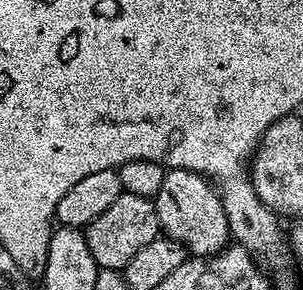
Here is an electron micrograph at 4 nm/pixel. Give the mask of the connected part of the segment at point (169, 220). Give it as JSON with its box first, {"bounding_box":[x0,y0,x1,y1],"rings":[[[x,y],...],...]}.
{"bounding_box":[154,169,232,258],"rings":[[[168,169],[161,180],[160,190],[154,194],[159,229],[166,237],[182,244],[188,255],[205,258],[226,250],[232,241],[229,220],[225,216],[223,199],[218,189],[196,170]]]}

